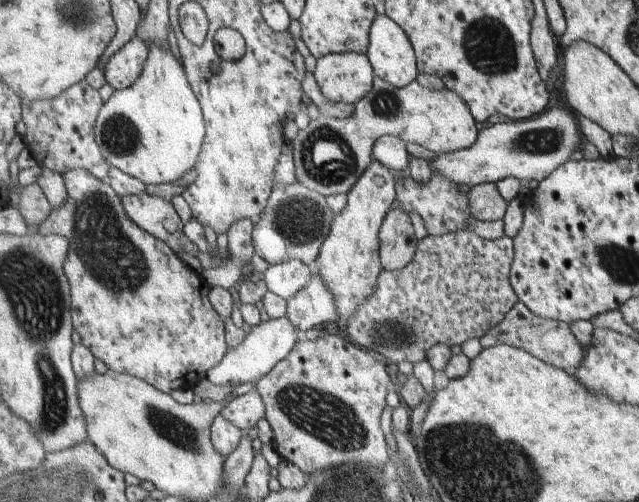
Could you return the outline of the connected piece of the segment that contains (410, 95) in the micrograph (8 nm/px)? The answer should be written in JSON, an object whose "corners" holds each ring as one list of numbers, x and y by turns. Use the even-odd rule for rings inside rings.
{"corners":[[376,76,373,90,356,108,355,114,345,119,321,113,291,142,298,182,325,198,348,195,373,164,375,144,385,135,401,137,407,143,441,155,470,148,480,134,477,121,463,98,446,87,441,91,430,90,418,81,399,89]]}

